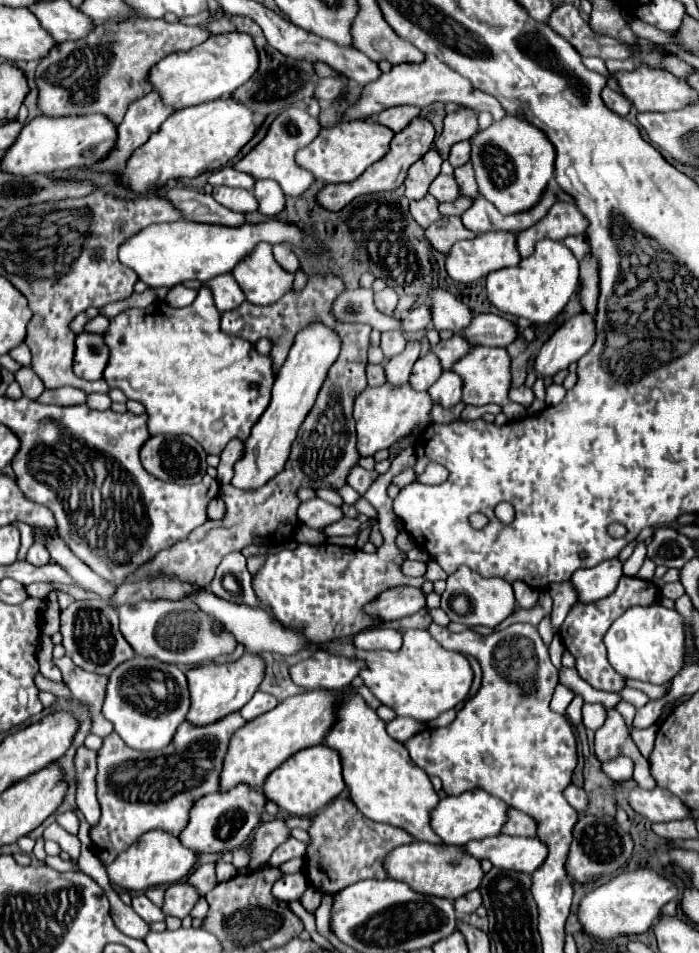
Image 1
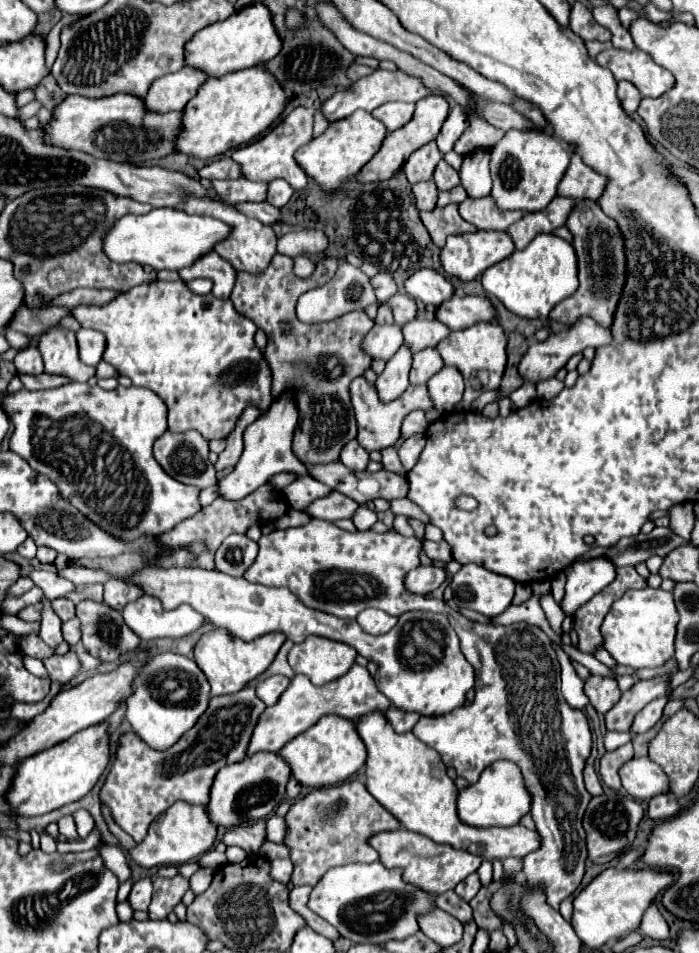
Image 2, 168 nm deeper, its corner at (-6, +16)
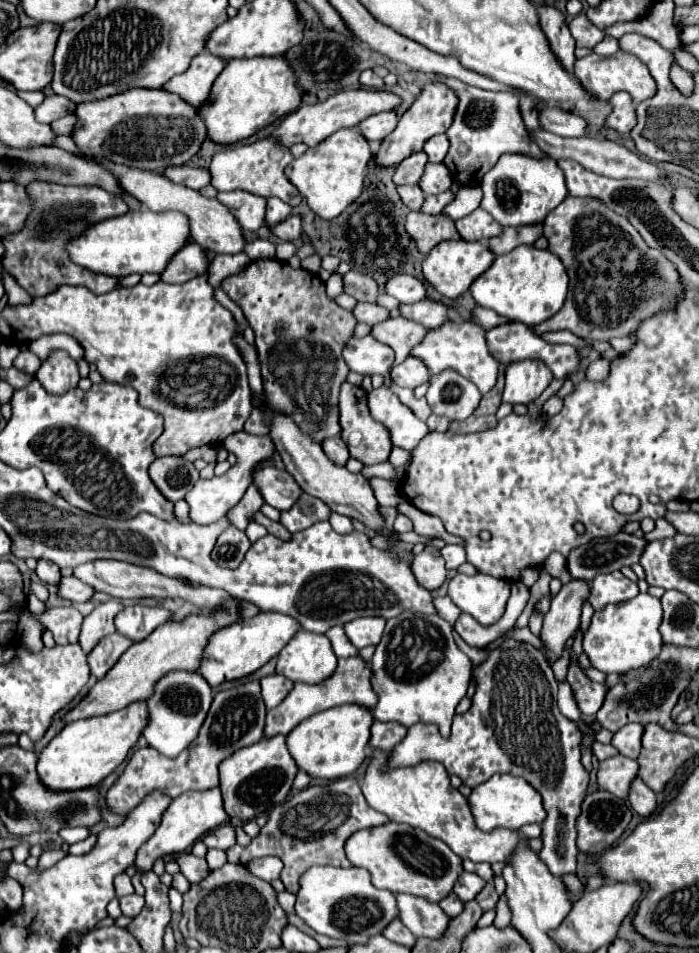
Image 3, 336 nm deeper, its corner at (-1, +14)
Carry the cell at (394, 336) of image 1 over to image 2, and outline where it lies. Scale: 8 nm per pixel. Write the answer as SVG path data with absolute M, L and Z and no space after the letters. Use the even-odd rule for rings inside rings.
M374 324L374 328L364 338L364 350L374 358L388 360L402 344L402 326L400 324Z

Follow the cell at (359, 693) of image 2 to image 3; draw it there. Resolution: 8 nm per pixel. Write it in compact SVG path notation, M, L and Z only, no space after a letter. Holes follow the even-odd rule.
M351 656L351 658L339 658L335 672L325 678L321 684L295 684L291 694L283 700L283 704L275 710L267 712L267 724L265 724L265 736L271 738L275 734L289 734L301 720L323 712L327 708L339 706L339 704L361 704L365 708L373 708L377 702L377 694L371 686L371 668L361 656Z

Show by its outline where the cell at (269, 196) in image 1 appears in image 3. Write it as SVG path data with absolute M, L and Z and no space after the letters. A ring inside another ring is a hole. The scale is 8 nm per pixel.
M269 198L267 200L267 226L273 228L277 224L281 224L283 220L287 220L291 216L291 206L287 206L285 202L279 202L279 198Z

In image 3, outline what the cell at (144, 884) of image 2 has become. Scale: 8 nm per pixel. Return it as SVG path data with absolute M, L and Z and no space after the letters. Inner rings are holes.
M129 894L129 896L119 898L123 916L127 916L127 918L135 918L135 916L141 912L143 902L145 902L145 898L143 898L143 896L137 896L137 894Z

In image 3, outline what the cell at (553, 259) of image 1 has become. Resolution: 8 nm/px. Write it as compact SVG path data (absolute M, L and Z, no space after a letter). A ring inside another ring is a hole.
M519 246L503 256L497 256L493 264L471 284L469 292L481 308L491 308L499 316L513 322L523 322L527 326L537 326L551 318L565 302L569 286L569 276L563 262L549 250L539 250L535 246Z

